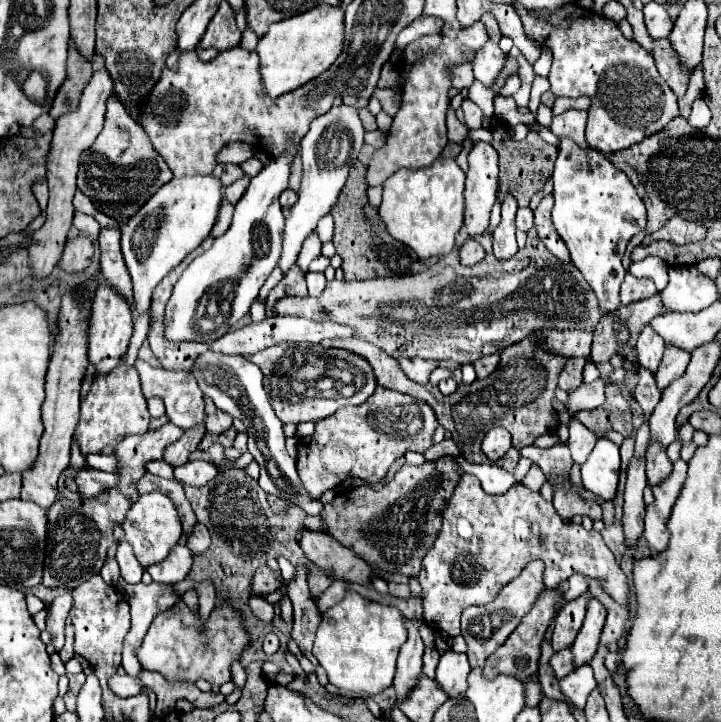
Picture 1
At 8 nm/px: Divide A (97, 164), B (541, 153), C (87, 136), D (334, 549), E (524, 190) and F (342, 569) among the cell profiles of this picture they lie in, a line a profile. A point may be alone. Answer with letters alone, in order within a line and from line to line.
A
B E
C
D F

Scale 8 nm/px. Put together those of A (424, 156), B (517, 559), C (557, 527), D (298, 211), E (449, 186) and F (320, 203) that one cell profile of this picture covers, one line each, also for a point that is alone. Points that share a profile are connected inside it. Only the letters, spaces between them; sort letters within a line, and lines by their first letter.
A
B C
D F
E

